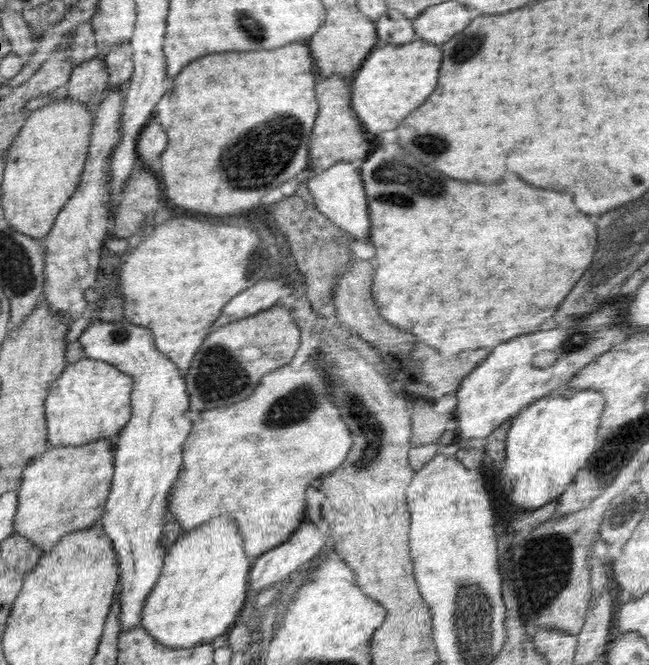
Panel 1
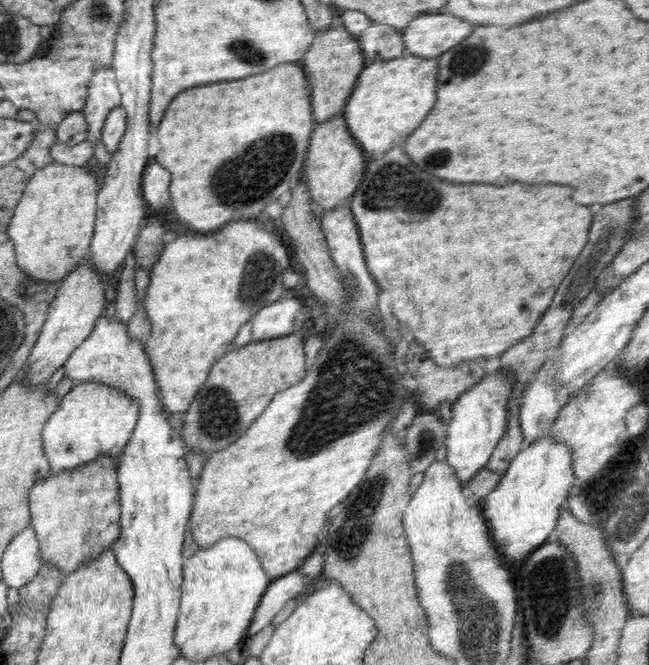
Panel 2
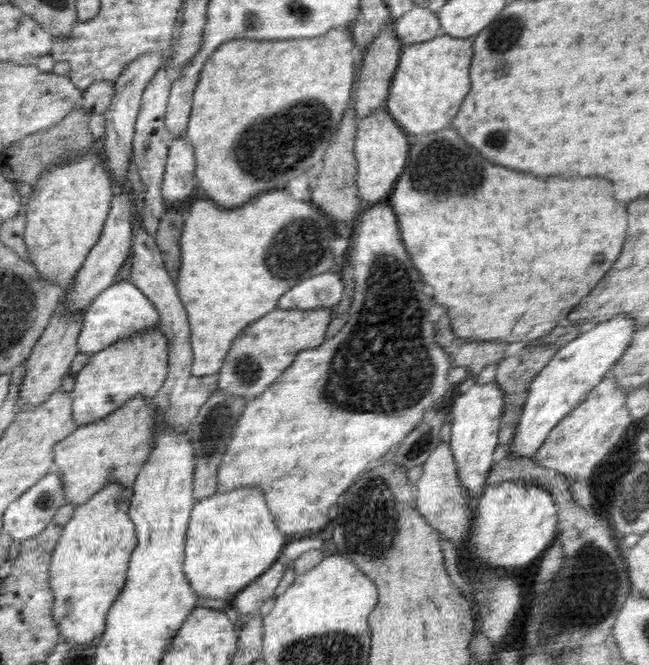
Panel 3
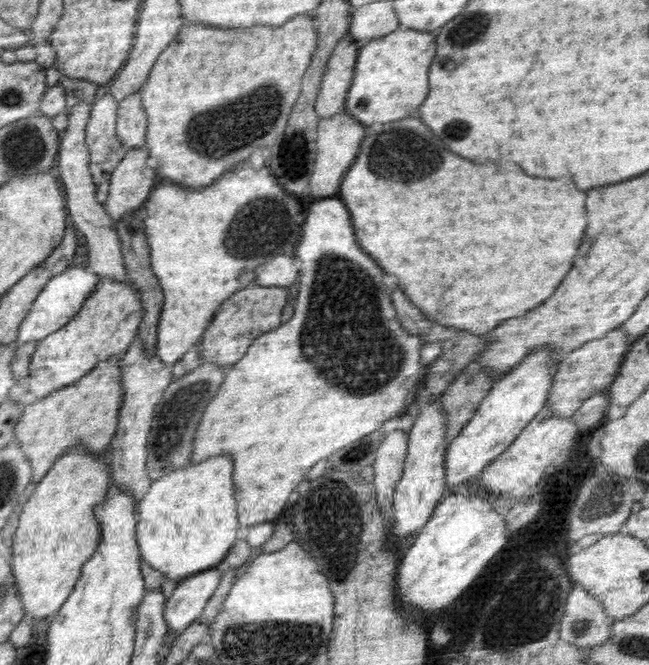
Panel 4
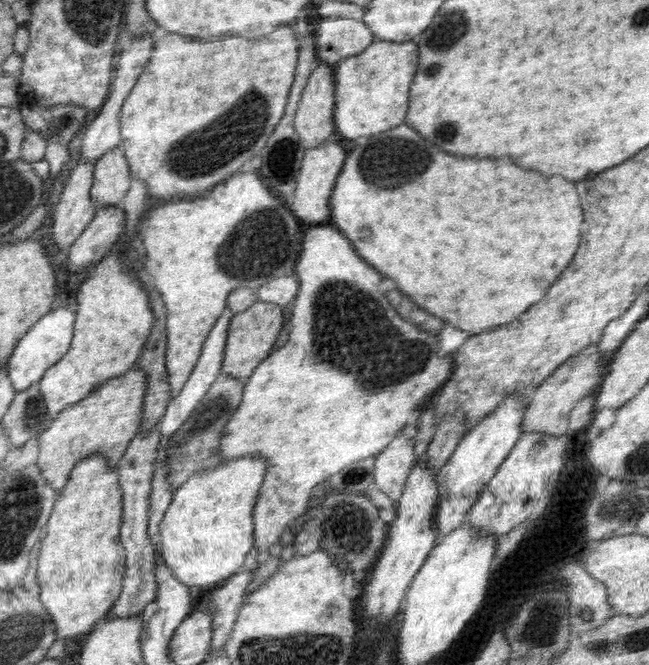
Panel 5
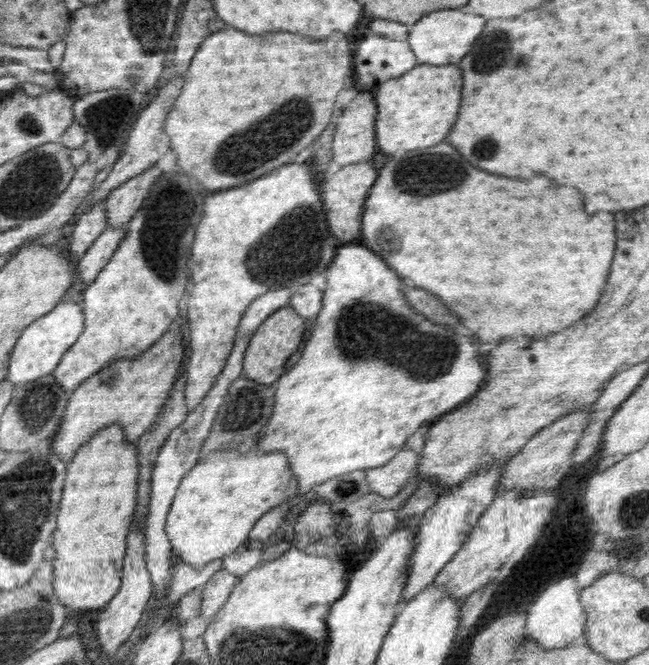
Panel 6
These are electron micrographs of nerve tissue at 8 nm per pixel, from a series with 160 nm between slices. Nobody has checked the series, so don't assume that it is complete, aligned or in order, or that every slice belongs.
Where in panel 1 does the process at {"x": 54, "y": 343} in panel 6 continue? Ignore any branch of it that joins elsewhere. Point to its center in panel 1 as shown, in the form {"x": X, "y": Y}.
{"x": 149, "y": 455}

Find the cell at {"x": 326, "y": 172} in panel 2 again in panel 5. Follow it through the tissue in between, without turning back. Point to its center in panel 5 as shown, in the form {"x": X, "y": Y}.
{"x": 320, "y": 168}

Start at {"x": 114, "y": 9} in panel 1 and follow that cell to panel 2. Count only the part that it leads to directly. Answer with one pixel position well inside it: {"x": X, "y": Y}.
{"x": 105, "y": 94}

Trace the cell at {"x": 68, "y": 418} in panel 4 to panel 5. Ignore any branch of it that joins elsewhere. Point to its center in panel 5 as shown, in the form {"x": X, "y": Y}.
{"x": 106, "y": 423}

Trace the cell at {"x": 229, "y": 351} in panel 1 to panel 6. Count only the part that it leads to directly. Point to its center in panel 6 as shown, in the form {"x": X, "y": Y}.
{"x": 274, "y": 343}

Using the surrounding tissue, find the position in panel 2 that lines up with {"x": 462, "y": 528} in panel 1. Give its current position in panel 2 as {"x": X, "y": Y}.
{"x": 464, "y": 548}

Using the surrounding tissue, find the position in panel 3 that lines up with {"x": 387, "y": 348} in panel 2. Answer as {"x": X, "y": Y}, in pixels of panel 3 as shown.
{"x": 413, "y": 334}

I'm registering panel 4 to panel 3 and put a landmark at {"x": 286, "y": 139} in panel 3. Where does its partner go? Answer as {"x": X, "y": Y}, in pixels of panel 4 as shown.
{"x": 240, "y": 131}

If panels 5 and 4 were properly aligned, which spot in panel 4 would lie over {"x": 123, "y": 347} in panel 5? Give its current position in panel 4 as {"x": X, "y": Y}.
{"x": 126, "y": 314}

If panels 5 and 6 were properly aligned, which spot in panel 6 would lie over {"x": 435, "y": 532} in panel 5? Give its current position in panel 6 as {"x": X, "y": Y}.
{"x": 433, "y": 548}

